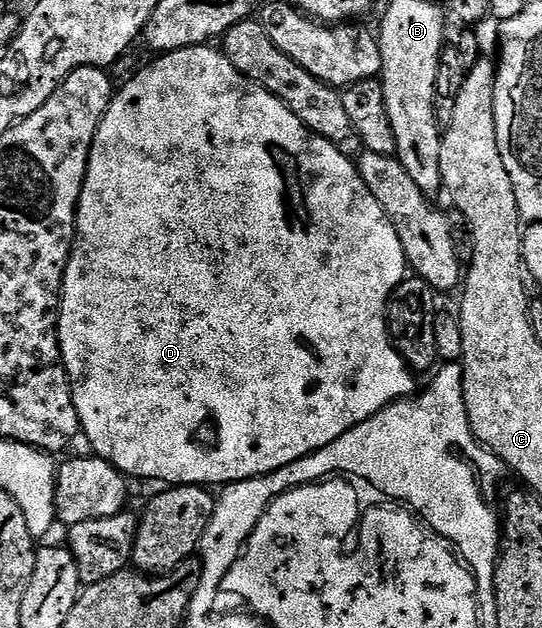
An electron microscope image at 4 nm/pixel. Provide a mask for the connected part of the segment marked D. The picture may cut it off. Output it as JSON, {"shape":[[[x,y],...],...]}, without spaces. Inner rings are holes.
{"shape":[[[210,44],[194,45],[188,49],[174,49],[172,53],[156,56],[152,65],[147,65],[136,77],[131,77],[123,85],[123,90],[116,92],[111,99],[109,111],[105,111],[105,119],[101,119],[101,127],[95,136],[91,148],[91,158],[87,164],[87,181],[79,196],[79,213],[75,216],[75,247],[71,250],[71,258],[63,276],[63,295],[59,315],[59,346],[63,352],[63,363],[69,367],[71,394],[79,412],[81,432],[91,441],[91,448],[100,457],[107,458],[116,465],[128,478],[144,477],[147,481],[164,481],[164,486],[202,485],[204,487],[224,487],[235,481],[249,480],[253,477],[264,477],[267,474],[284,469],[294,461],[300,461],[311,453],[323,449],[329,443],[345,435],[353,427],[365,423],[373,415],[404,397],[416,392],[416,374],[408,369],[403,356],[391,342],[391,333],[387,330],[387,307],[399,286],[403,284],[409,273],[407,256],[401,247],[401,239],[397,239],[395,224],[389,215],[373,197],[373,191],[365,187],[365,179],[361,179],[359,166],[352,158],[339,150],[339,146],[329,139],[312,133],[293,115],[291,108],[280,97],[274,97],[268,89],[249,80],[233,63],[229,63],[222,51]]]}

